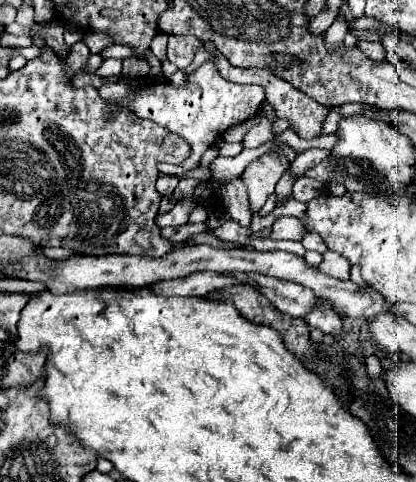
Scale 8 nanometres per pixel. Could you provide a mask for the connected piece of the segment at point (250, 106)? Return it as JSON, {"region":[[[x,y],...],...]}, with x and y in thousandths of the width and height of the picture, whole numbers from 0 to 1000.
{"region":[[[488,131],[464,156],[450,160],[445,180],[416,180],[401,168],[349,168],[344,180],[320,201],[300,201],[296,210],[281,210],[281,214],[305,218],[325,239],[363,247],[368,255],[406,268],[411,276],[459,297],[464,317],[440,338],[430,342],[382,338],[377,342],[382,359],[435,367],[445,355],[469,351],[478,342],[483,322],[512,301],[512,293],[536,284],[536,276],[550,263],[613,243],[623,222],[637,214],[637,185],[623,176],[536,172],[536,160],[517,147],[517,135]]]}

